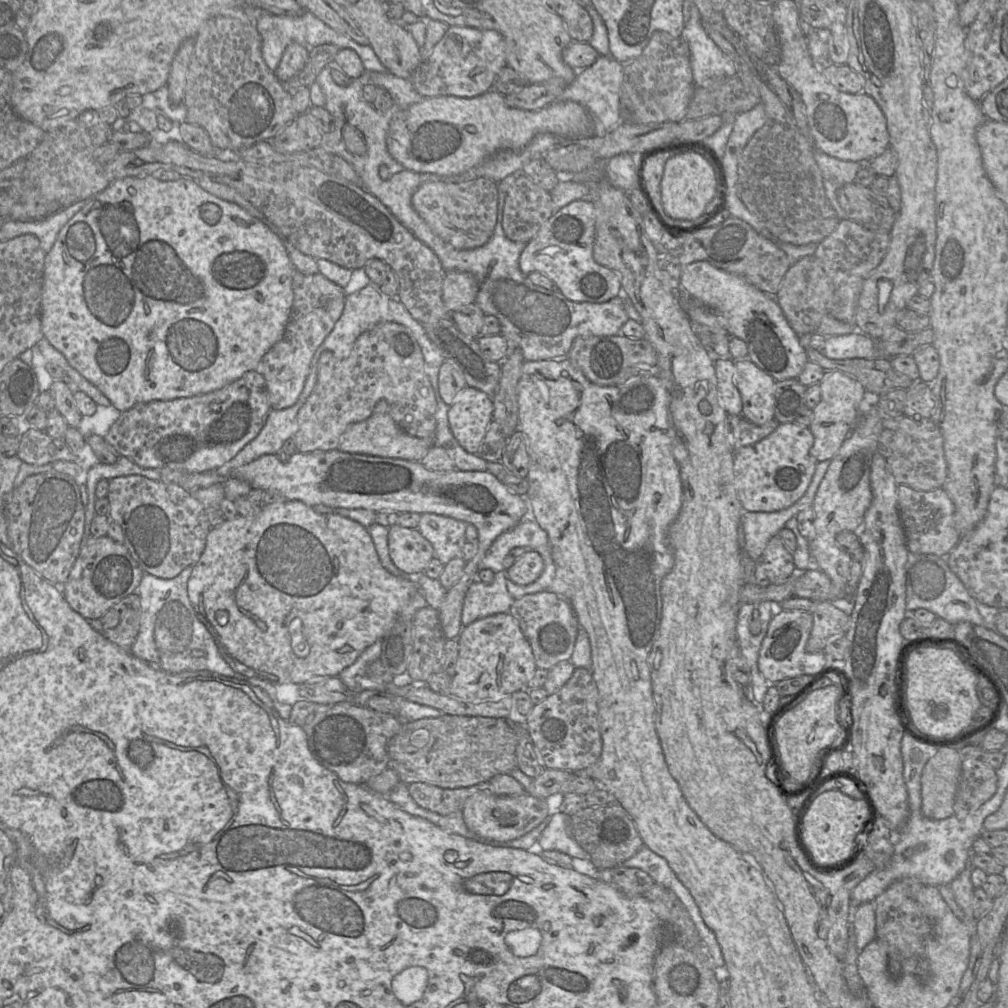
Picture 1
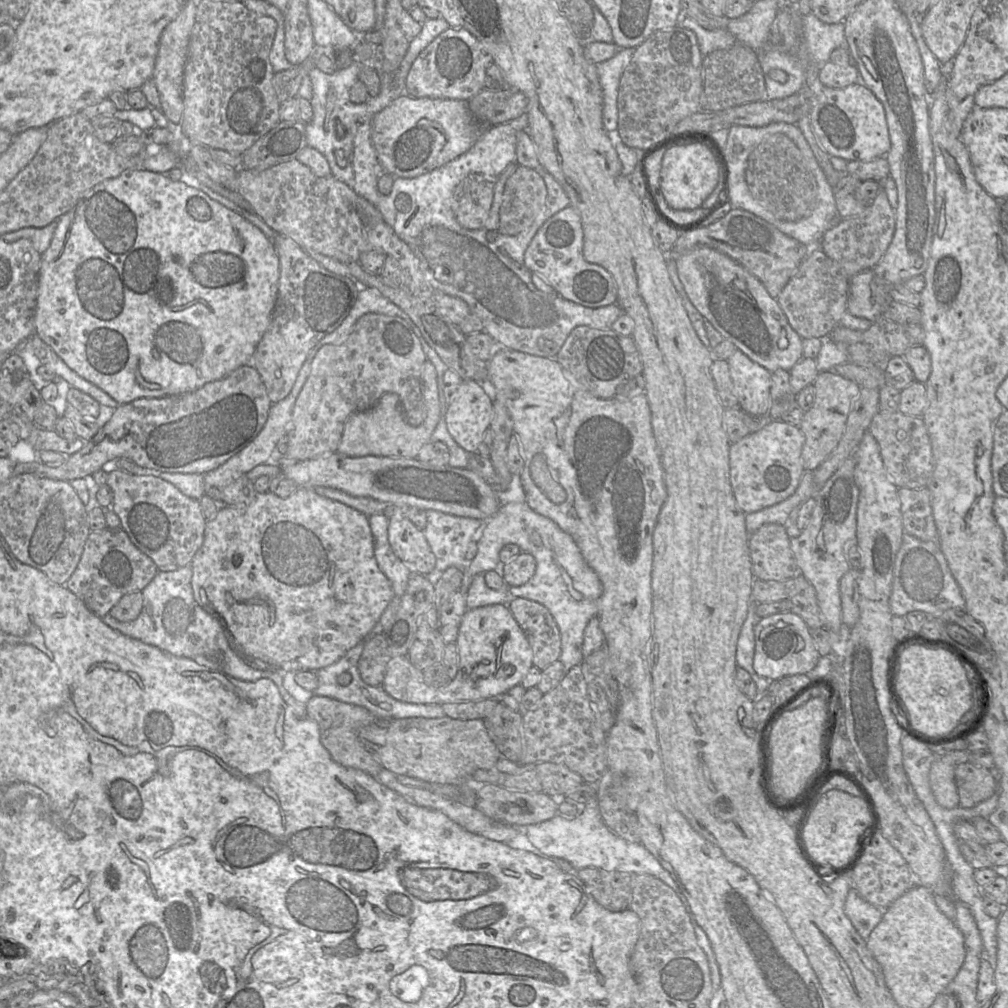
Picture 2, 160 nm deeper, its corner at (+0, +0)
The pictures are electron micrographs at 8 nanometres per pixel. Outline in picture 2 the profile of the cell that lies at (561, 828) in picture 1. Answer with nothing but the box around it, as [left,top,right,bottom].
[518,798,722,1005]

